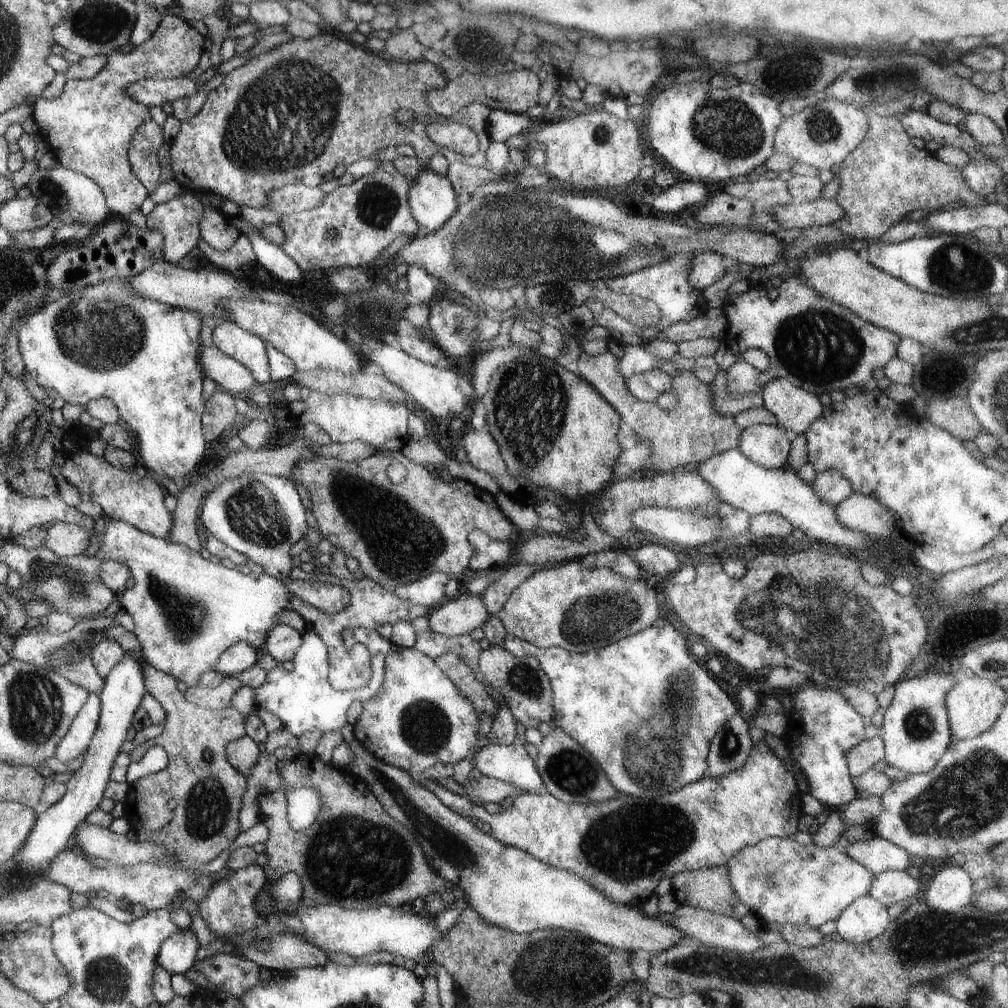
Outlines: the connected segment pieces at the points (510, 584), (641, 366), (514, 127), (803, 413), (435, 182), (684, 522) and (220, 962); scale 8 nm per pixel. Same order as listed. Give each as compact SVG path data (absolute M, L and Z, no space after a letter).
M509 564L507 570L505 570L493 584L489 584L489 586L479 594L479 598L481 598L483 606L487 608L487 612L489 612L491 616L497 614L497 612L503 608L503 604L509 600L509 594L511 594L525 578L529 578L529 576L531 576L535 570L539 570L539 568L543 568L543 566Z
M623 346L625 354L617 360L617 372L621 376L621 380L631 378L633 374L643 374L651 368L657 368L663 362L673 362L675 368L679 370L691 370L695 360L693 358L685 358L681 354L671 354L671 360L657 360L655 356L651 356L649 352L645 352L645 346Z
M491 110L487 132L489 132L491 142L505 142L509 136L525 134L533 120L535 118L529 118L527 114L511 114L511 112L503 112L503 110Z
M775 378L763 386L759 392L763 398L763 408L767 408L779 422L779 426L789 436L805 434L809 424L823 414L819 396L797 388L785 378Z
M427 166L421 168L419 176L409 184L409 208L413 220L429 230L439 230L459 208L457 194L451 188L447 176L441 176Z
M639 508L635 510L633 514L629 514L629 528L635 530L635 532L649 532L661 540L669 540L673 544L679 544L679 546L699 546L699 544L705 544L705 542L711 542L711 540L719 540L719 532L717 532L717 526L721 522L721 516L719 514L711 514L711 516L705 516L703 510L677 510L677 508Z
M215 954L211 958L195 962L191 974L203 986L213 984L229 996L241 998L259 982L263 970L247 958L239 958L233 954Z

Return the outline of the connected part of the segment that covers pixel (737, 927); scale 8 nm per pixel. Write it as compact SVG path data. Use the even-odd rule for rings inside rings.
M679 906L673 914L661 914L657 918L663 924L673 926L679 932L683 932L685 938L697 940L701 946L709 946L709 948L717 948L717 950L725 950L725 952L739 952L739 954L747 954L747 952L755 952L755 950L763 948L763 944L755 938L755 934L749 932L739 920L719 916L719 914L713 914L707 910L699 910L699 908L691 908L691 906Z

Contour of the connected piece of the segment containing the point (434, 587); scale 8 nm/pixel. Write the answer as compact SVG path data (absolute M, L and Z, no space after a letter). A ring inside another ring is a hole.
M435 572L429 574L417 582L405 584L405 586L397 586L395 590L391 590L397 598L411 602L411 604L419 604L419 606L429 606L429 608L437 608L441 606L447 596L445 596L445 584L447 584L449 576L445 572Z

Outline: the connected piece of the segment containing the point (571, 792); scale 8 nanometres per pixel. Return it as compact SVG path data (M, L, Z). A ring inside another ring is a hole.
M551 726L549 734L541 740L537 750L539 750L539 754L535 758L535 768L543 782L543 790L547 794L551 794L553 798L557 798L565 804L583 804L585 806L585 804L615 800L615 796L619 796L619 792L607 780L605 772L593 760L593 756L581 744L577 744L571 736L567 736L561 728Z

